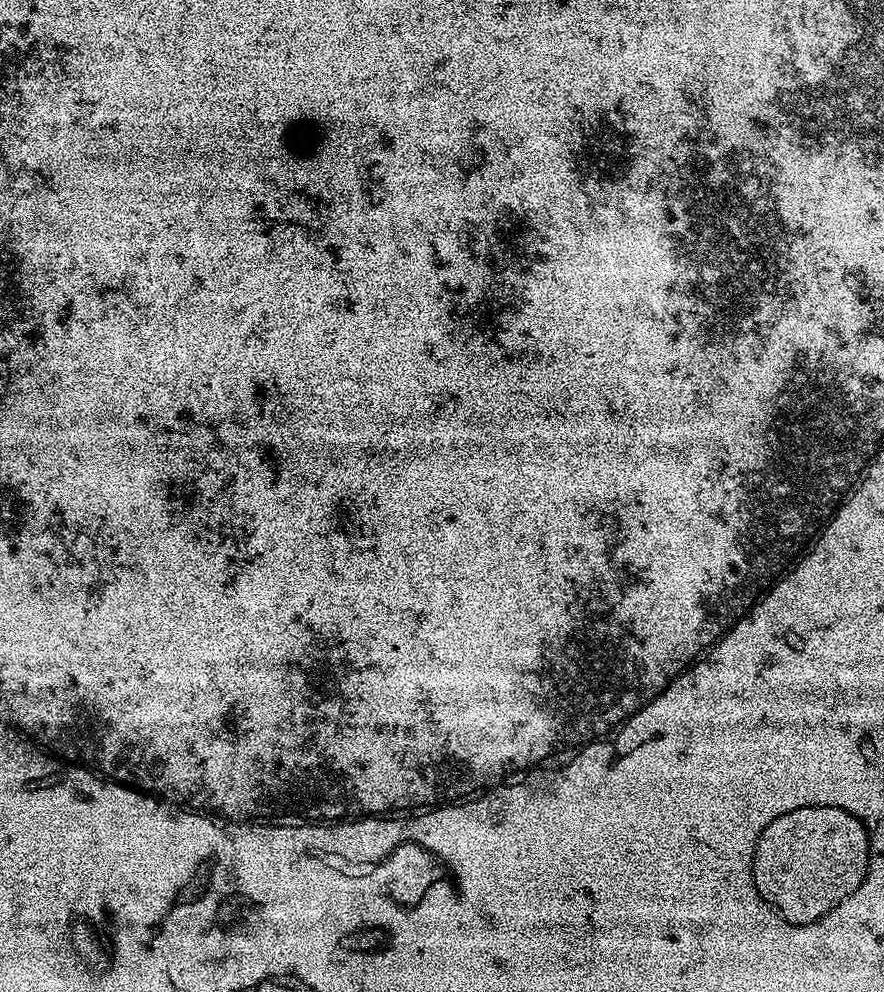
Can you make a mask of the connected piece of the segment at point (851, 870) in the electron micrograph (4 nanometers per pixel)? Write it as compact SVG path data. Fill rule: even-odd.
M803 807L770 822L755 847L752 873L761 898L791 925L808 925L825 916L861 885L868 869L868 832L860 820L838 807Z

